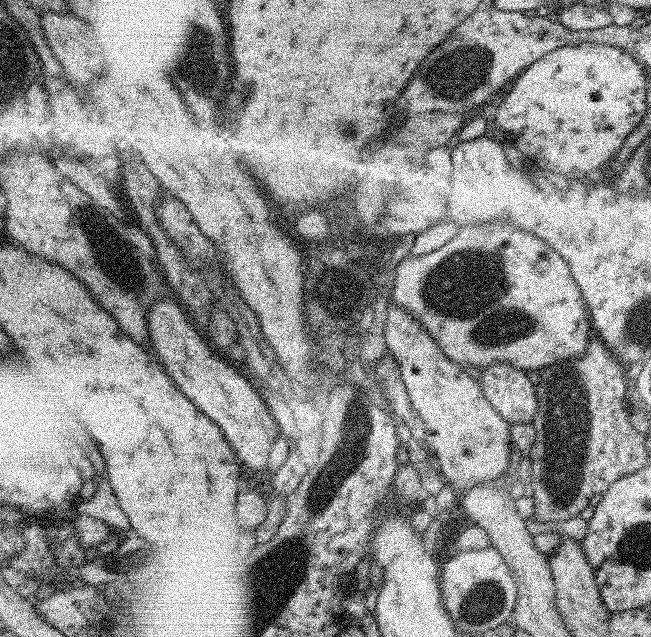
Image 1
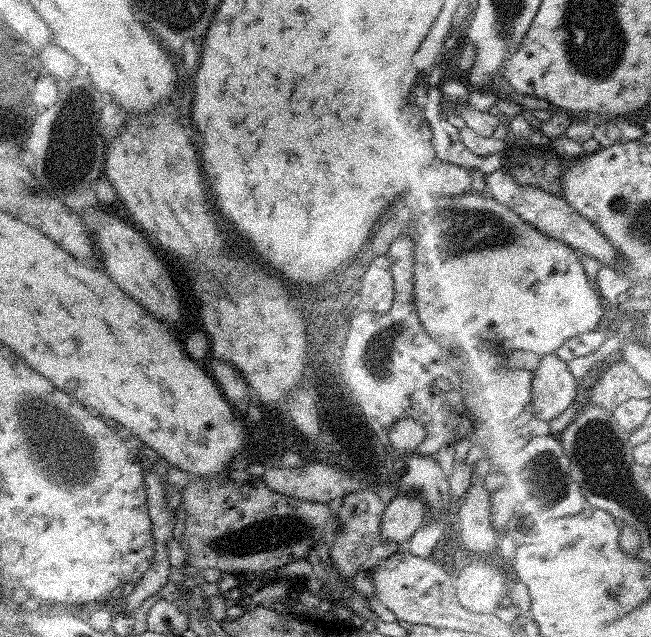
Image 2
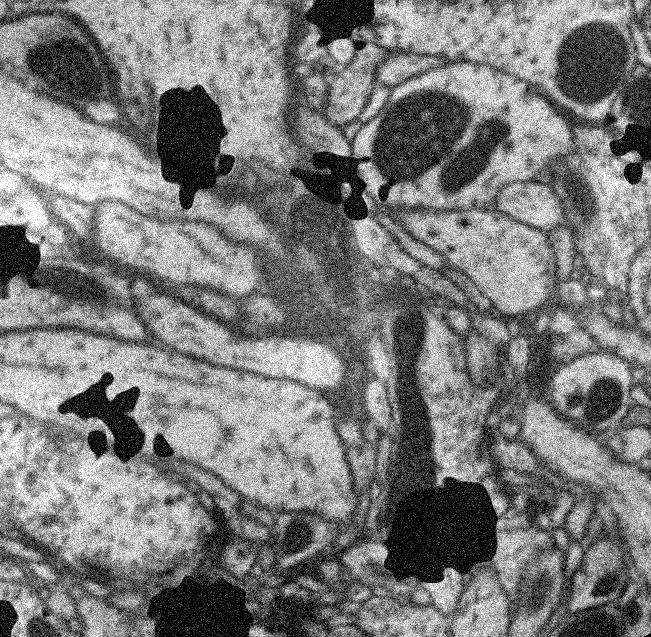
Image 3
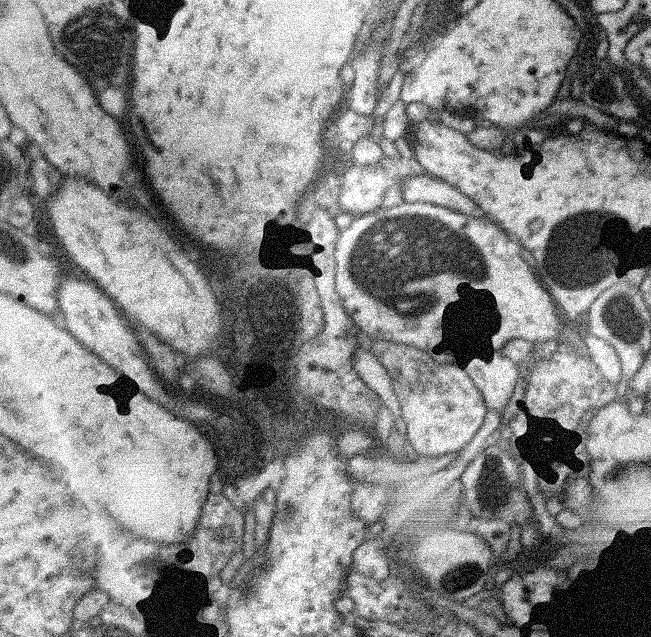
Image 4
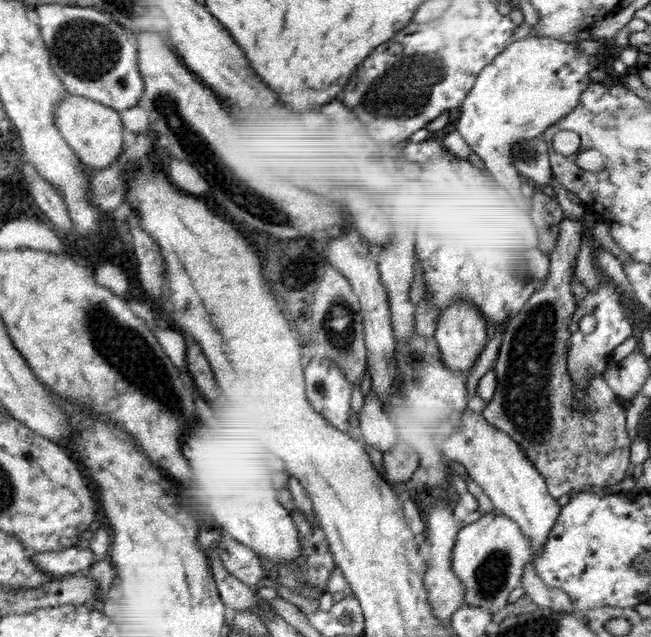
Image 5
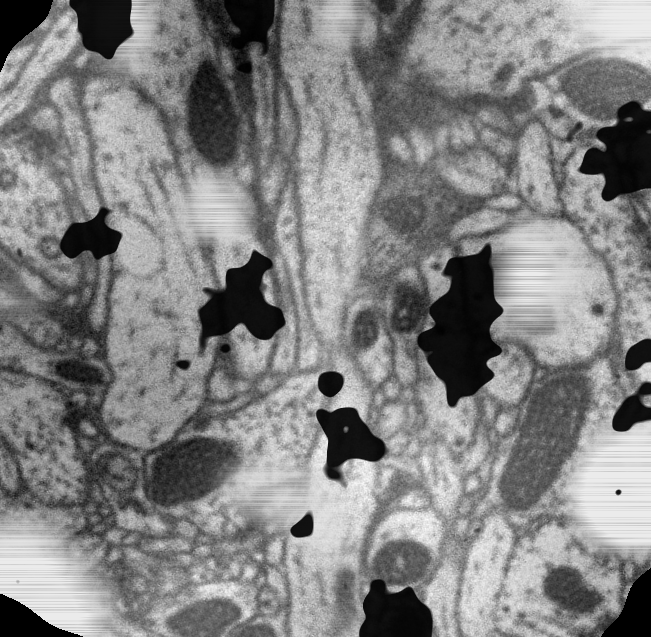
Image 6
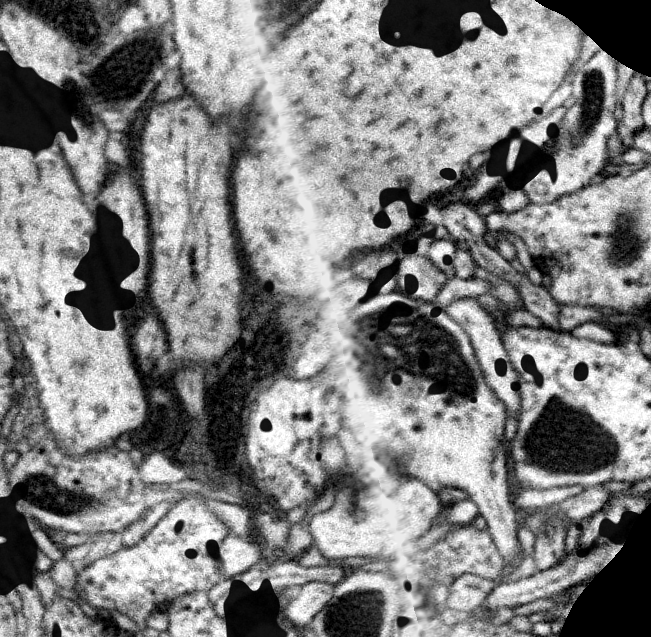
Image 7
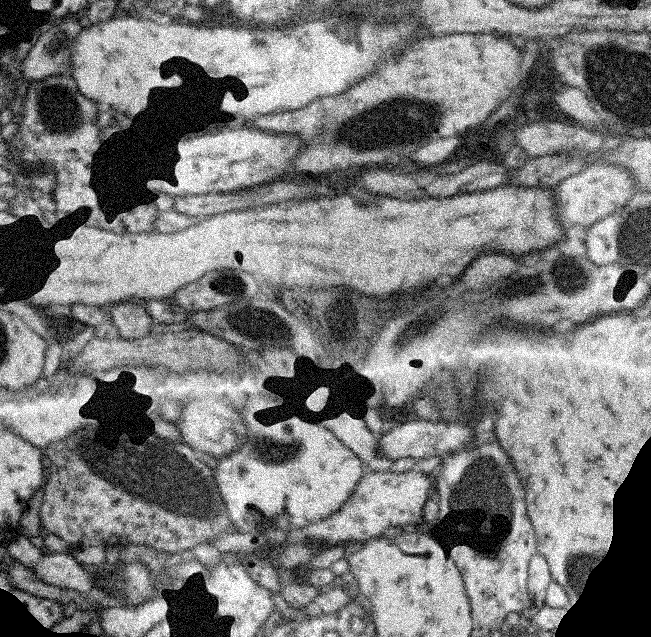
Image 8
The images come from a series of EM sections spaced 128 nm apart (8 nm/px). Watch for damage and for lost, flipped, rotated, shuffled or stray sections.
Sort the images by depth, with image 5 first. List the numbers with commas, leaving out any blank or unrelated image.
5, 8, 6, 1, 3, 4, 7, 2

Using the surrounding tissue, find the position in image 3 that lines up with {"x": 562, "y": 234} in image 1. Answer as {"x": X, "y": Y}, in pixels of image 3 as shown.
{"x": 473, "y": 41}

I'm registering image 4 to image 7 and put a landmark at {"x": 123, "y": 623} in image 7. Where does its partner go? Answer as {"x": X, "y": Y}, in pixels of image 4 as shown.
{"x": 308, "y": 630}

